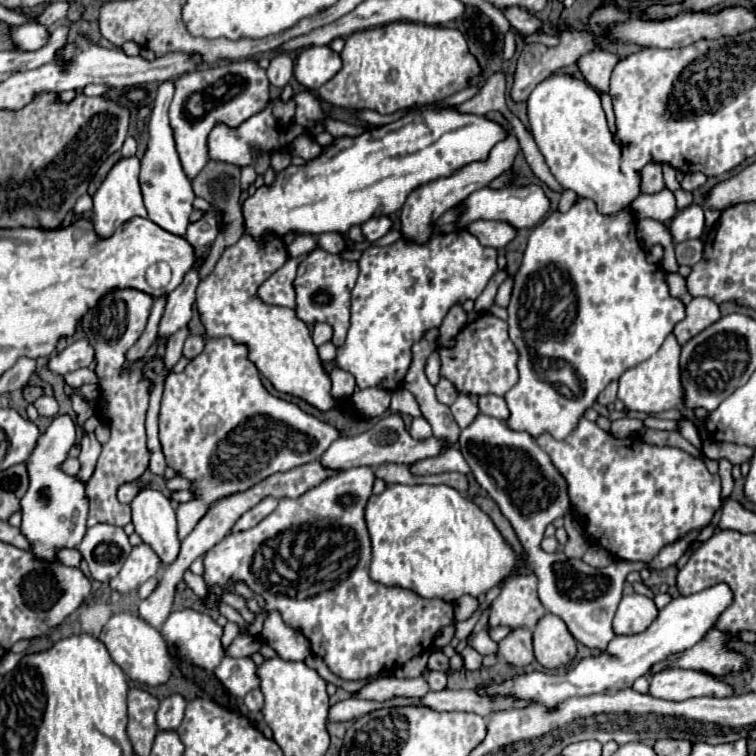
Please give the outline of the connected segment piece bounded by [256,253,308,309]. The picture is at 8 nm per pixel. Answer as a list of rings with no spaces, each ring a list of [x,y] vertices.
[[[308,253],[300,258],[290,257],[288,261],[286,261],[284,267],[280,267],[274,275],[270,275],[270,277],[258,287],[256,297],[258,297],[260,301],[264,301],[264,303],[270,303],[270,305],[282,305],[282,307],[290,307],[290,309],[294,309],[294,287],[292,287],[292,281],[294,281],[294,273],[296,273],[298,263],[300,263],[302,258],[306,257],[306,255],[308,255]]]

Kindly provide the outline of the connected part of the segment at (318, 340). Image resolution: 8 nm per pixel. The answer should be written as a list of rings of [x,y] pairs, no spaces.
[[[316,323],[316,325],[314,325],[314,331],[312,331],[312,337],[314,337],[314,343],[316,343],[316,345],[322,345],[322,343],[330,341],[330,337],[332,337],[330,325],[326,325],[326,323]]]

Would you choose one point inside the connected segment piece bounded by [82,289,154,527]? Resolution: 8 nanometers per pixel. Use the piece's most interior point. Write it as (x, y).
(113, 326)

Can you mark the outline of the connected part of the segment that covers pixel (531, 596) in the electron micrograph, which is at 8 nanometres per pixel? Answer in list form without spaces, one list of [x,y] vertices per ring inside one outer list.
[[[520,573],[502,585],[502,593],[492,601],[488,613],[488,627],[528,627],[534,629],[536,623],[546,615],[544,605],[538,601],[538,579],[534,573]]]

